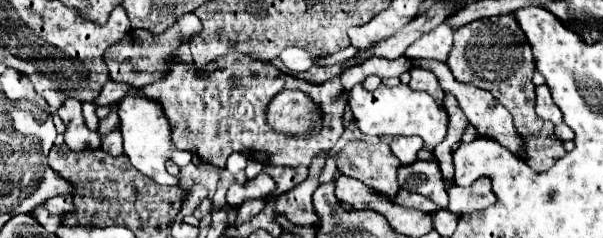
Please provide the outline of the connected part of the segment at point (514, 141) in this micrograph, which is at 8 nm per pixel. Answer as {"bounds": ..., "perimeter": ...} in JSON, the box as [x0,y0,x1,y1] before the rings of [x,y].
{"bounds":[414,59,522,155],"perimeter":[[[418,59],[418,61],[414,61],[414,65],[424,67],[424,69],[430,69],[430,71],[438,77],[440,87],[442,87],[446,93],[452,93],[452,95],[458,99],[458,103],[460,103],[462,111],[466,113],[470,125],[472,125],[478,133],[496,139],[500,145],[504,145],[506,149],[510,149],[514,155],[520,155],[520,151],[522,151],[522,139],[520,139],[520,135],[516,133],[516,129],[514,129],[514,125],[512,125],[512,115],[510,115],[508,109],[504,109],[488,91],[476,89],[476,87],[472,87],[472,85],[458,83],[458,81],[452,77],[452,73],[448,71],[448,65],[446,65],[446,63],[428,61],[428,59]]]}

